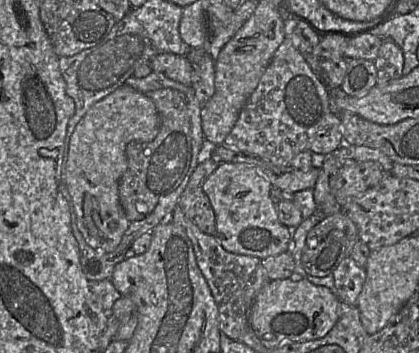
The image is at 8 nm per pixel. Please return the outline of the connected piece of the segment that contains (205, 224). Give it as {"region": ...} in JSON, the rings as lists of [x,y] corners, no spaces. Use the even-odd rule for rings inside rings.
{"region":[[[211,157],[198,163],[178,201],[178,206],[184,215],[202,232],[213,236],[216,233],[215,213],[203,191],[203,184],[218,165],[219,162]]]}

